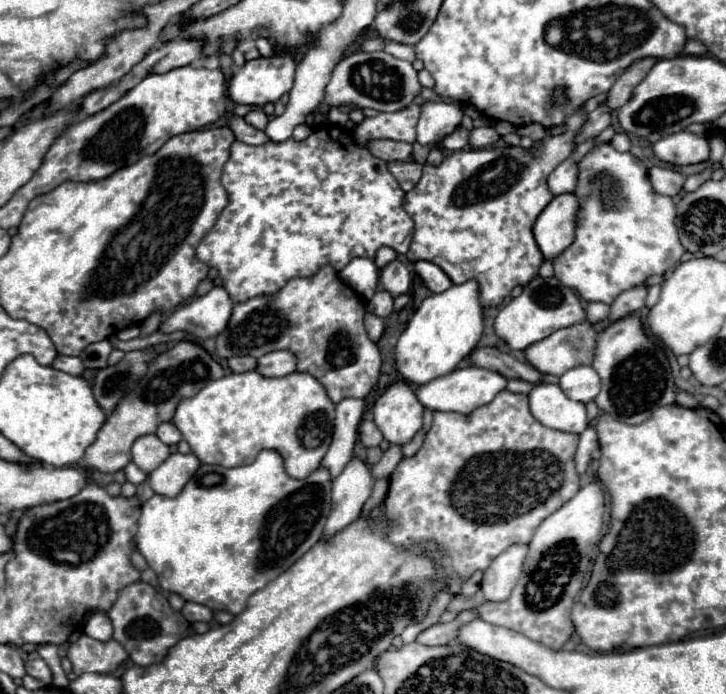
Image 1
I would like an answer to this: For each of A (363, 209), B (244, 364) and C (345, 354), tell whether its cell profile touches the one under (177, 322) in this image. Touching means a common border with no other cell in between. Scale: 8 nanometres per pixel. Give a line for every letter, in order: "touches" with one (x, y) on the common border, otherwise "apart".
A: touches (228, 294)
B: apart
C: touches (227, 321)

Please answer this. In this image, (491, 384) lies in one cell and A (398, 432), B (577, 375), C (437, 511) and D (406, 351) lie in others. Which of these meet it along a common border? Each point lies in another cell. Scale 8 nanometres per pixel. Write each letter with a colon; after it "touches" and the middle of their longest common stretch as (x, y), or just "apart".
A: touches (418, 398)
B: apart
C: touches (474, 408)
D: touches (436, 378)

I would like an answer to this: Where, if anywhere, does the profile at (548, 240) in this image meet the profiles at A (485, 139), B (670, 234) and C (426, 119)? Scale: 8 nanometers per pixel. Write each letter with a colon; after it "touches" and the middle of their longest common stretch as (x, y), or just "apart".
A: apart
B: touches (575, 226)
C: apart

